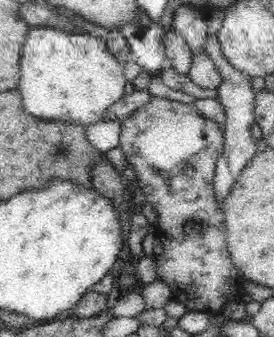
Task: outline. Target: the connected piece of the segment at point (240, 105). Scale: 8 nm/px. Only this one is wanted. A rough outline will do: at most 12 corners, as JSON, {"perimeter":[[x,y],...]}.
{"perimeter":[[208,32],[204,51],[217,67],[224,148],[216,163],[215,195],[224,203],[258,152],[252,137],[252,79],[224,57]]}

